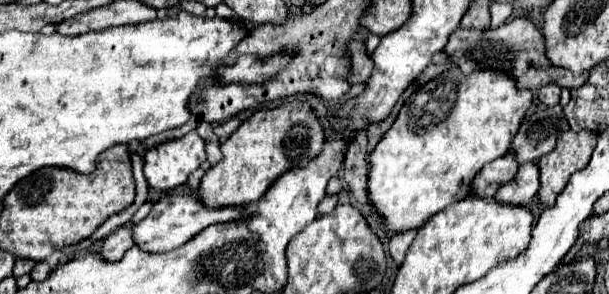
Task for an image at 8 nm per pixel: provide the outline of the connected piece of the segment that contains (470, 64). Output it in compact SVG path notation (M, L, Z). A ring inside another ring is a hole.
M517 17L497 29L475 31L475 29L459 27L459 29L455 29L455 33L451 33L443 51L451 57L453 63L457 63L461 73L471 75L477 69L505 71L509 77L515 79L519 89L535 91L543 85L555 83L555 79L563 79L563 87L567 87L567 89L577 89L587 81L589 73L575 75L575 73L567 73L567 69L551 69L551 65L547 65L547 57L545 57L543 49L545 49L545 45L543 45L543 35L539 33L539 29L529 19Z

